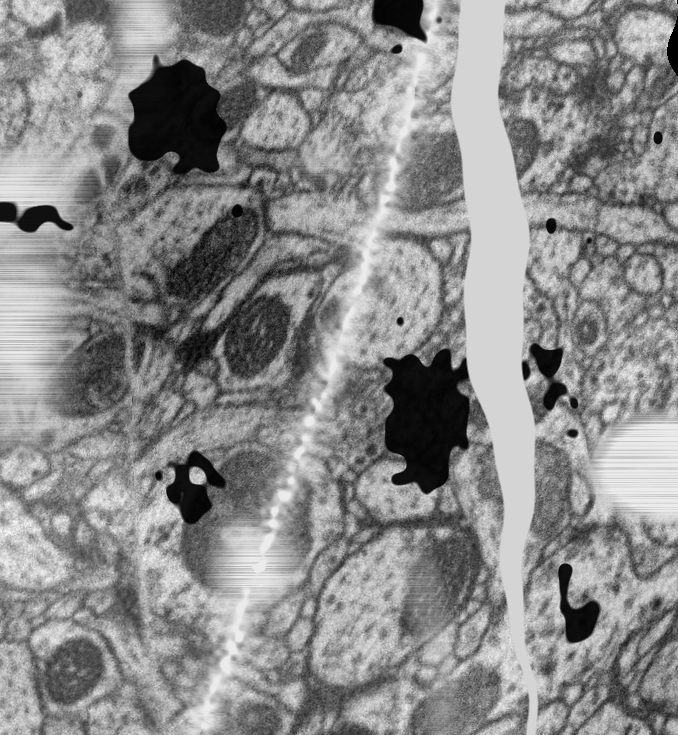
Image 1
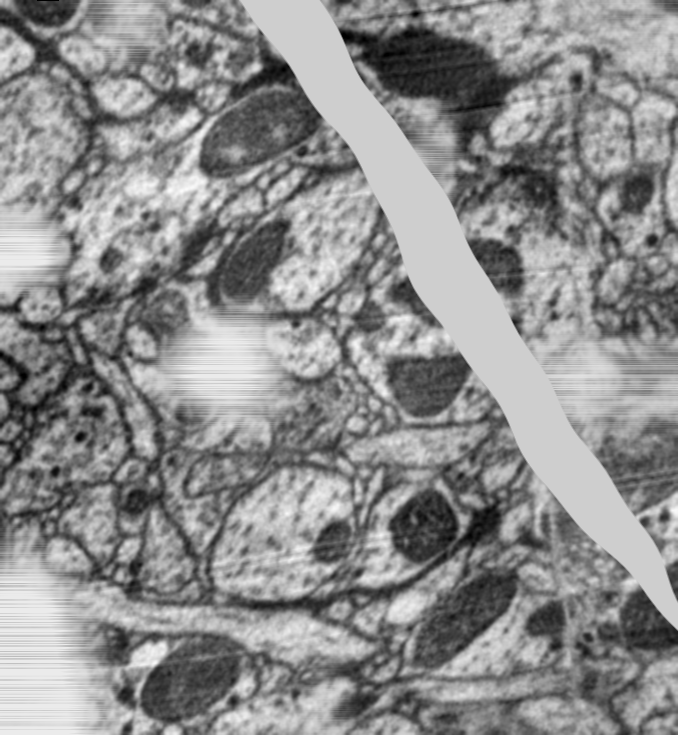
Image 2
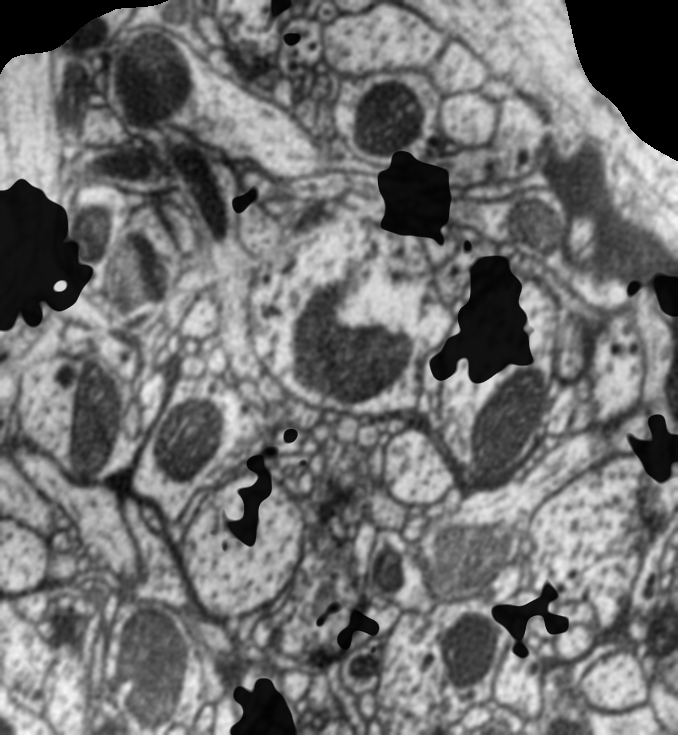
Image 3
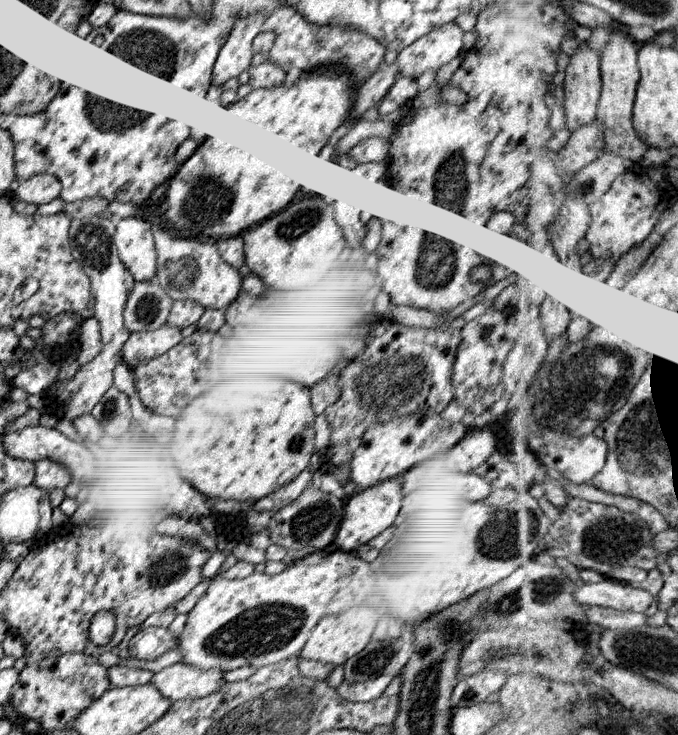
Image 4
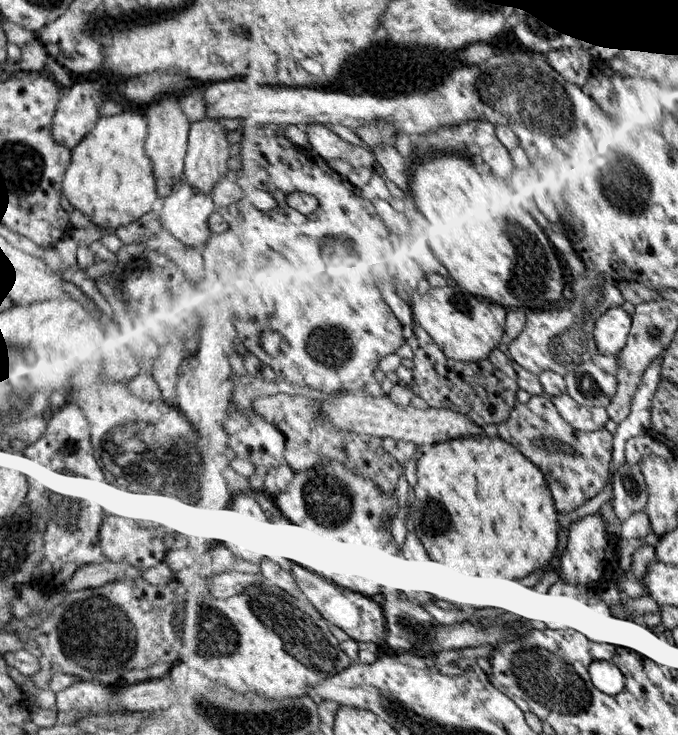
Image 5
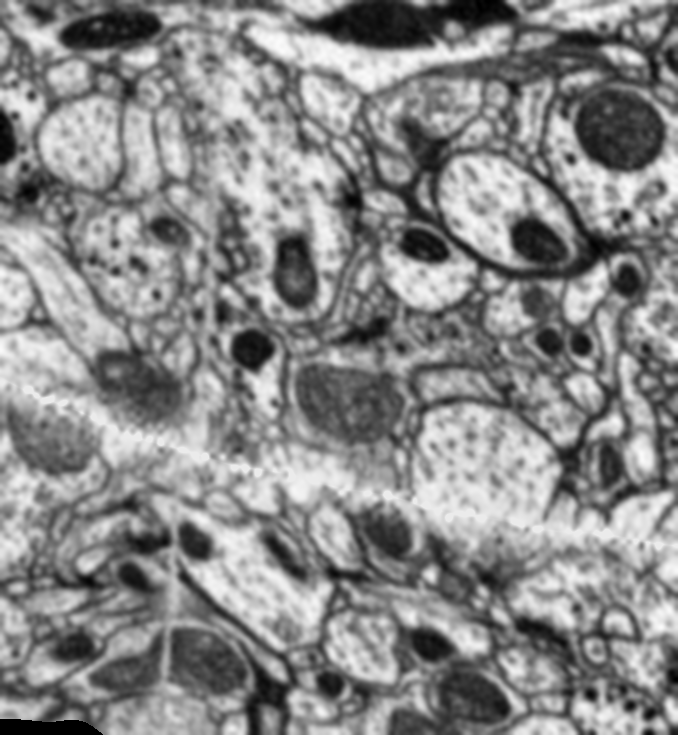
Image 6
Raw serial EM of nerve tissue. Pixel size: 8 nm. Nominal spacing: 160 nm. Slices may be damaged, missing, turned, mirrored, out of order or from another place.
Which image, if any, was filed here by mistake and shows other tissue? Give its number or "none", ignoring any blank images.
none

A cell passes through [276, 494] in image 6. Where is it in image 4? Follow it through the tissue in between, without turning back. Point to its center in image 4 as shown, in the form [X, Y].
[471, 487]

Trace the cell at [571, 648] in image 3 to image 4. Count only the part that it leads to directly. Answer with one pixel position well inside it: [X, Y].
[38, 190]

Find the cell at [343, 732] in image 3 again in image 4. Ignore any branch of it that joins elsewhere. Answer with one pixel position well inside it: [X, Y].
[33, 444]

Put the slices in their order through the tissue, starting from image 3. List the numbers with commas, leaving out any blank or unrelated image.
3, 1, 2, 5, 4, 6

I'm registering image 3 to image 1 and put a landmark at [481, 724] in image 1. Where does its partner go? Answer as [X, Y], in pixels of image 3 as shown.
[642, 400]

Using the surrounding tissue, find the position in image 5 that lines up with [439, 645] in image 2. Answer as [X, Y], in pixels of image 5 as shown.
[314, 644]

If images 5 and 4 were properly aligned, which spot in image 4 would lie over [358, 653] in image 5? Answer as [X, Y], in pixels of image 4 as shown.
[359, 551]

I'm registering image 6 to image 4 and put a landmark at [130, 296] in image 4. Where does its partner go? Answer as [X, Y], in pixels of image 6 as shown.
[600, 327]

